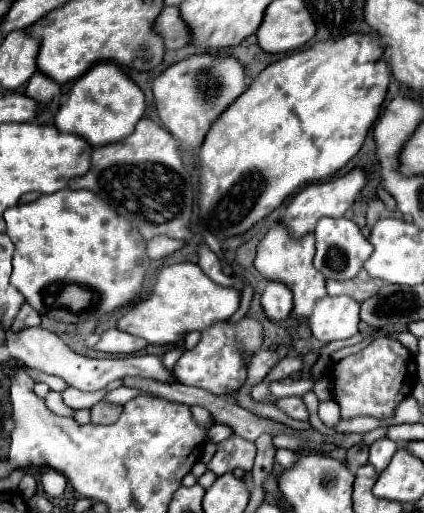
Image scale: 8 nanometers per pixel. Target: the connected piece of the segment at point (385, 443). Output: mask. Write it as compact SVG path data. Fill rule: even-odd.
M378 439L370 445L370 459L368 461L376 467L378 473L382 473L382 469L388 467L388 463L390 463L392 455L398 451L398 447L400 445L390 439Z

